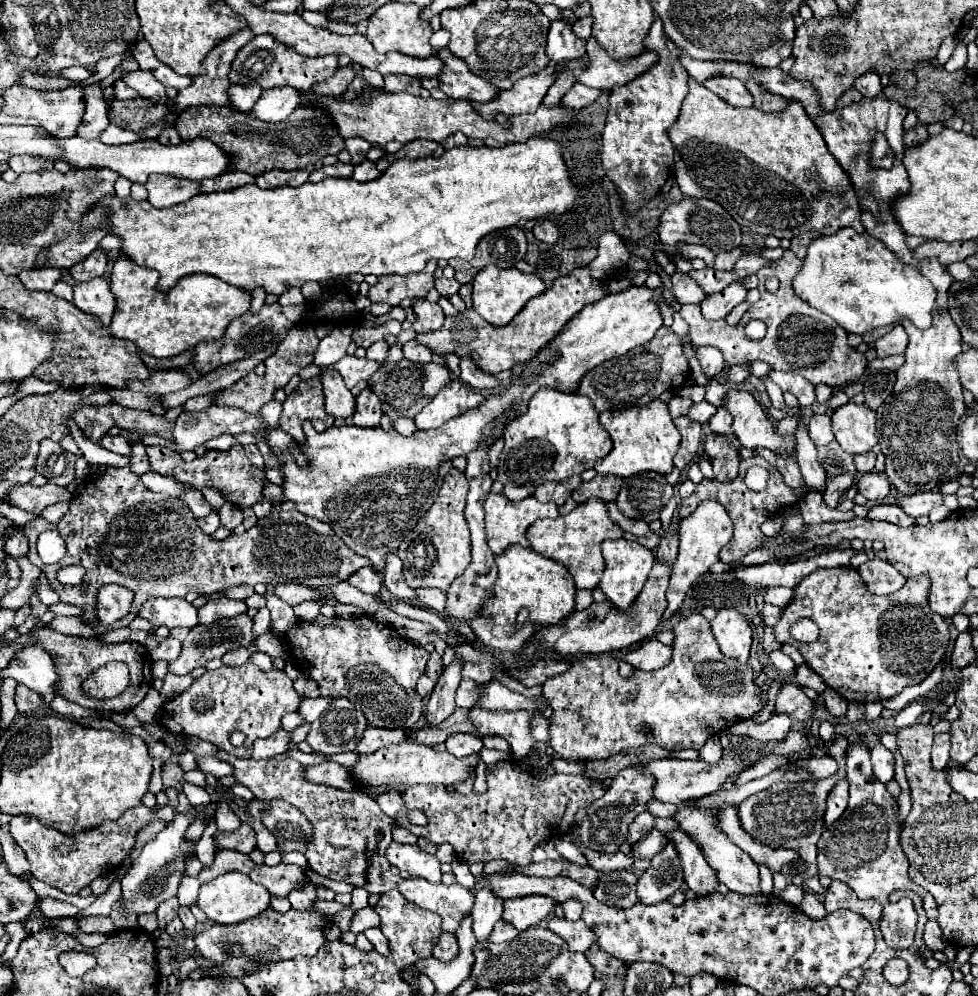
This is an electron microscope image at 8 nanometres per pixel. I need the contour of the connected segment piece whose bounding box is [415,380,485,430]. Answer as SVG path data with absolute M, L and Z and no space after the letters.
M453 380L453 382L449 382L449 386L445 386L445 390L441 390L441 394L437 394L437 398L433 398L415 416L415 424L419 430L439 428L447 420L451 420L471 408L477 408L483 402L485 402L483 394L469 390L469 386L465 386L461 380Z

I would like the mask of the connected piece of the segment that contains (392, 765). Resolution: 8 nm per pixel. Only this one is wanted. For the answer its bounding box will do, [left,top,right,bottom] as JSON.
[347,740,479,798]

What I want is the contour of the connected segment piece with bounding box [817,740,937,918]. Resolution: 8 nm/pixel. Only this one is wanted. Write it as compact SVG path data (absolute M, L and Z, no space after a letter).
M857 740L851 744L847 754L847 782L851 786L849 806L845 814L821 834L821 842L817 842L817 870L821 876L829 876L831 880L845 882L861 900L875 898L885 902L887 896L895 890L913 890L921 896L923 908L929 918L937 918L935 898L909 880L907 868L909 862L899 846L901 828L897 824L897 802L887 792L885 784L877 782L871 768L869 748L865 740Z

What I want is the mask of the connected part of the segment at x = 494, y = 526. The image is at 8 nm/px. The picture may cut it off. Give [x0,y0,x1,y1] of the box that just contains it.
[485,494,559,556]

